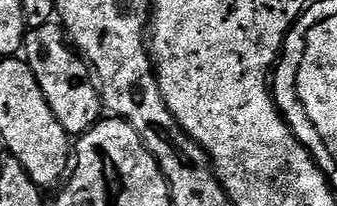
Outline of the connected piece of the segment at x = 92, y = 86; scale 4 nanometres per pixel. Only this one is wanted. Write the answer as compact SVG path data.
M55 21L47 22L37 30L28 30L24 35L22 54L34 72L54 116L58 118L58 124L62 124L69 136L85 134L101 121L102 99L97 83L85 59L75 49L66 45L66 35Z

